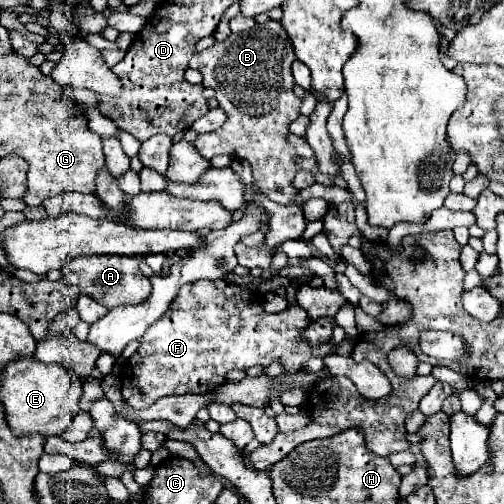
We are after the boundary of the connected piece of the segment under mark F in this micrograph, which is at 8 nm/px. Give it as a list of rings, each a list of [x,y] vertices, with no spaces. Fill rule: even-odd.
[[[196,280],[196,282],[180,288],[180,292],[174,298],[174,302],[170,304],[168,312],[146,330],[146,334],[142,338],[142,346],[138,348],[138,352],[132,358],[128,358],[128,362],[124,366],[124,374],[122,374],[122,396],[132,408],[148,408],[162,396],[202,394],[208,388],[212,388],[214,384],[220,384],[226,378],[226,372],[230,372],[230,370],[248,370],[252,366],[268,368],[272,362],[278,360],[284,366],[284,372],[294,374],[308,358],[314,358],[314,356],[322,356],[322,358],[328,354],[350,356],[356,336],[352,338],[346,334],[346,338],[342,340],[340,346],[336,346],[332,342],[326,342],[320,346],[306,344],[306,340],[302,338],[302,332],[310,326],[310,322],[312,320],[306,314],[306,310],[296,302],[280,314],[268,314],[262,308],[262,304],[258,300],[254,300],[252,290],[248,290],[244,286],[234,286],[224,280],[214,280],[214,282]],[[242,296],[246,296],[248,302],[242,302],[240,300]]]

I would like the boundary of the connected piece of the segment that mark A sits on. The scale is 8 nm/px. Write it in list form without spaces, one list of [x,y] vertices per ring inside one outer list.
[[[130,256],[78,258],[78,260],[70,260],[70,264],[66,264],[64,278],[68,284],[76,286],[82,294],[88,294],[90,298],[94,296],[94,300],[98,304],[112,310],[122,304],[142,304],[150,296],[150,292],[152,292],[150,278],[142,274],[138,264],[140,264],[138,258],[130,258]]]

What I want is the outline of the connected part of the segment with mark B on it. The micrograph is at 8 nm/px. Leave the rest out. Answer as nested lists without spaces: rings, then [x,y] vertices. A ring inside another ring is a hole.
[[[270,20],[266,24],[256,24],[256,28],[230,36],[224,42],[216,42],[212,48],[208,48],[200,54],[194,54],[190,58],[190,68],[196,68],[204,76],[204,82],[202,82],[204,86],[210,86],[216,90],[218,106],[228,116],[226,124],[222,124],[218,130],[200,134],[194,142],[194,146],[206,158],[212,158],[216,154],[230,154],[230,156],[248,160],[252,166],[252,172],[254,172],[254,180],[256,180],[258,188],[262,190],[262,194],[270,196],[270,200],[274,200],[278,204],[288,204],[298,196],[298,190],[292,186],[292,178],[300,170],[296,166],[298,154],[296,154],[294,146],[288,142],[288,126],[290,126],[290,122],[294,122],[298,118],[298,110],[302,106],[302,98],[298,98],[292,90],[294,78],[292,78],[290,66],[292,66],[294,58],[296,58],[294,48],[292,48],[292,42],[290,42],[286,30],[282,28],[280,22],[274,22],[274,20]]]

